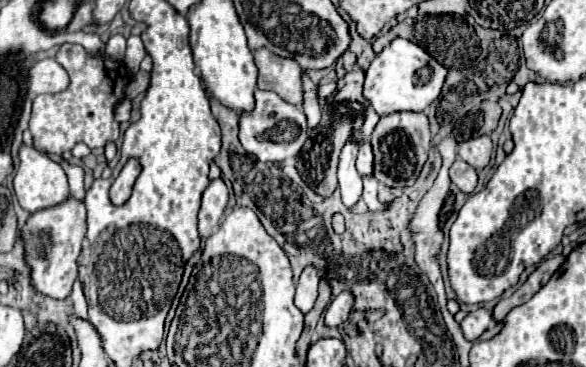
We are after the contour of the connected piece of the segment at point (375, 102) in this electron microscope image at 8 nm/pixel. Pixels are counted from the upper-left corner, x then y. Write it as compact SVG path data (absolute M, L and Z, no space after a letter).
M395 39L389 47L385 47L369 65L365 73L363 97L371 103L379 117L397 111L413 111L421 113L429 107L441 93L447 69L439 65L427 51L407 39Z

